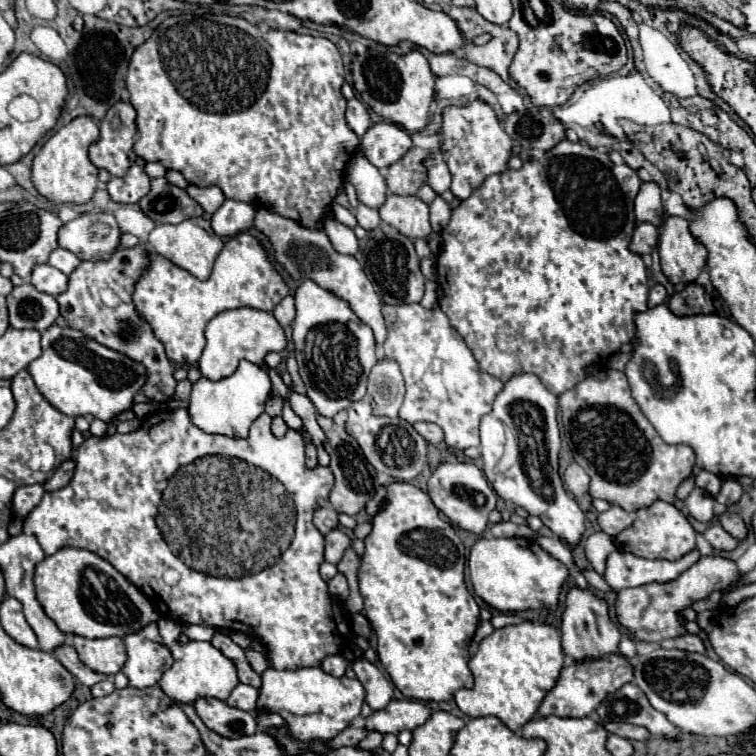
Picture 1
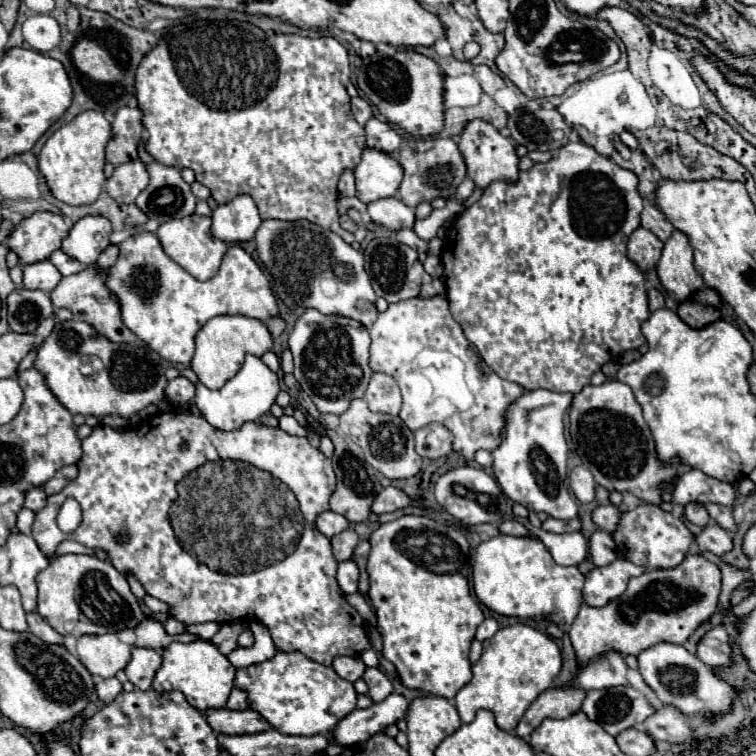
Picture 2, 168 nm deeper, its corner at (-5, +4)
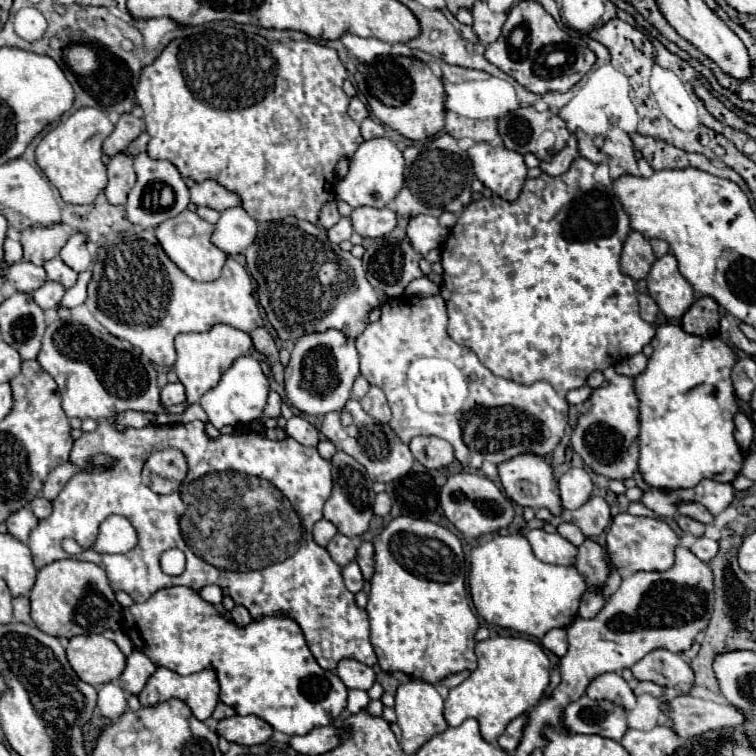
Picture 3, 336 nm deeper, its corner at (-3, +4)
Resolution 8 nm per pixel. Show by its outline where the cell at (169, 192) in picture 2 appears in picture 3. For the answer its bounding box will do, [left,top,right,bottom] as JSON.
[125,153,189,229]

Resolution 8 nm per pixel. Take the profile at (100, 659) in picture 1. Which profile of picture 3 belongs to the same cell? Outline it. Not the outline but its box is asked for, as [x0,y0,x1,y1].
[67,635,125,687]

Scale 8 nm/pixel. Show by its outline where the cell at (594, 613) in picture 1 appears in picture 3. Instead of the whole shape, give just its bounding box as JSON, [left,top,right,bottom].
[587,673,635,711]

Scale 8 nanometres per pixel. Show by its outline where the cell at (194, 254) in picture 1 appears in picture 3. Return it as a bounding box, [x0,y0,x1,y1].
[155,211,227,281]

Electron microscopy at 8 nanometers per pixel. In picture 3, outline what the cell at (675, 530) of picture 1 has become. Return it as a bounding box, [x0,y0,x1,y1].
[607,513,679,571]

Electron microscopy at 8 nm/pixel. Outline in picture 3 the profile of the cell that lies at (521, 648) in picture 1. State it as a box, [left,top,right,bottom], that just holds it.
[445,635,551,743]

